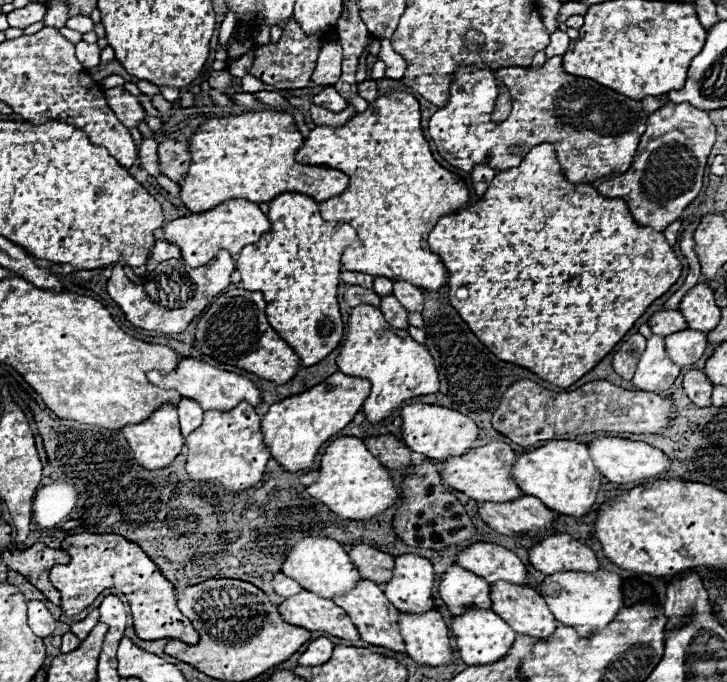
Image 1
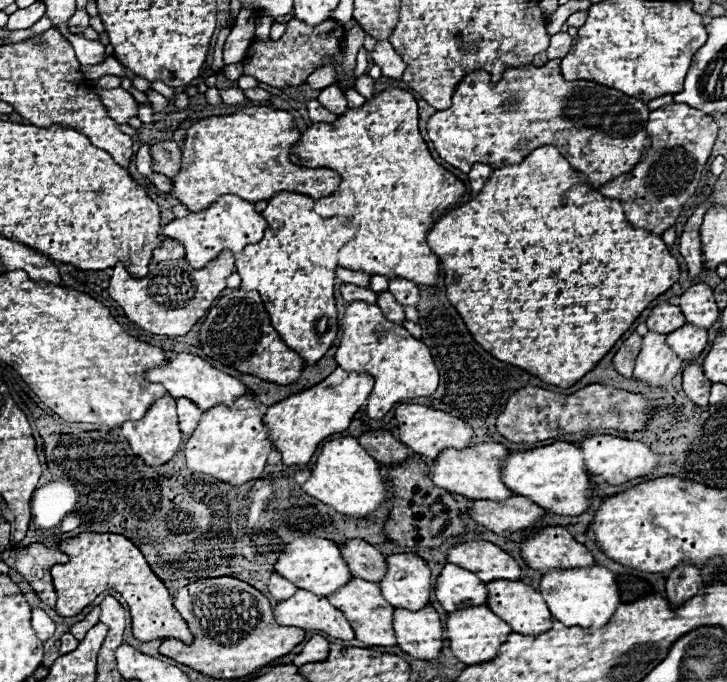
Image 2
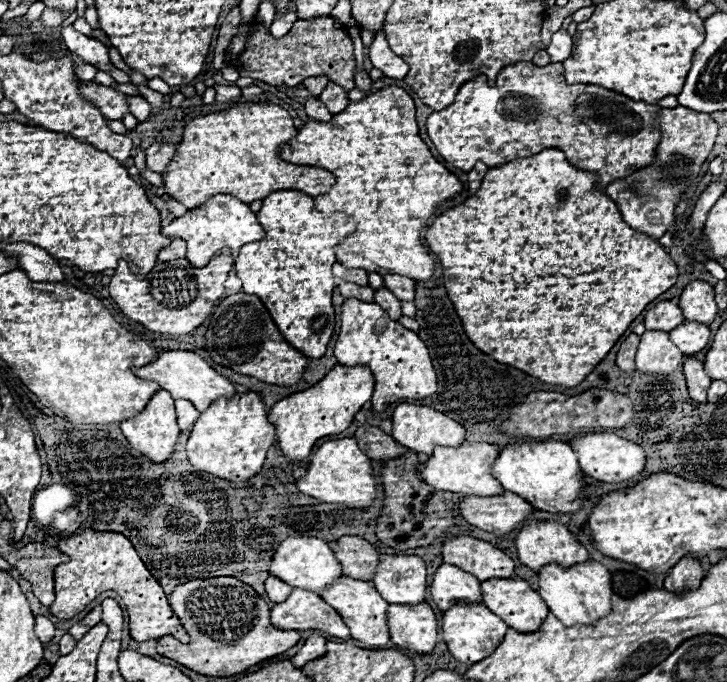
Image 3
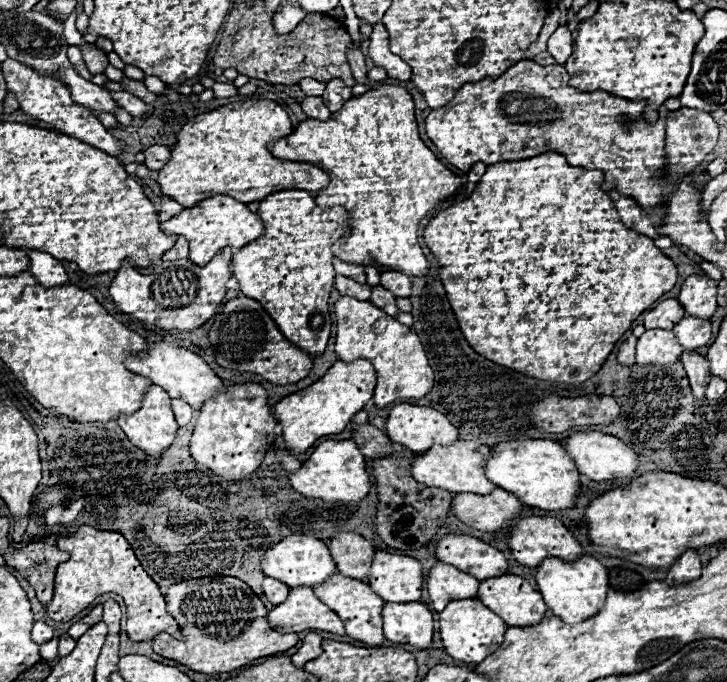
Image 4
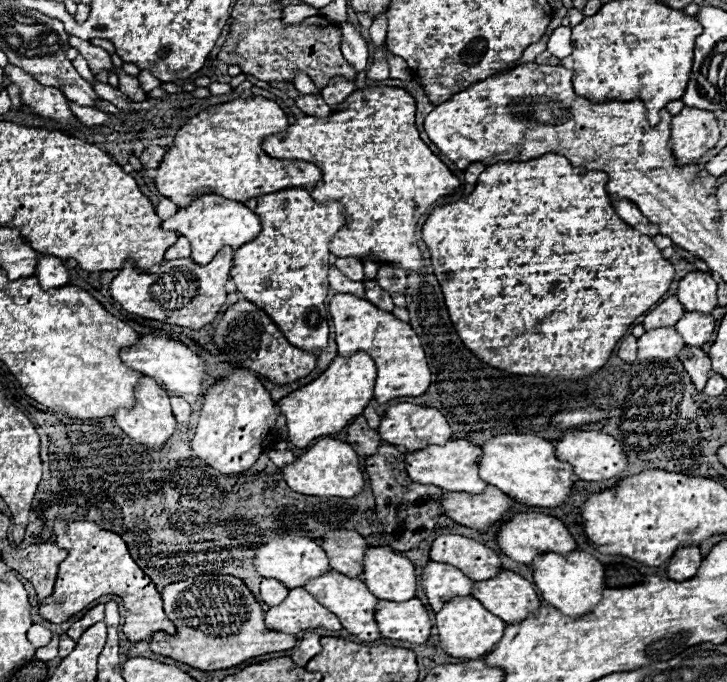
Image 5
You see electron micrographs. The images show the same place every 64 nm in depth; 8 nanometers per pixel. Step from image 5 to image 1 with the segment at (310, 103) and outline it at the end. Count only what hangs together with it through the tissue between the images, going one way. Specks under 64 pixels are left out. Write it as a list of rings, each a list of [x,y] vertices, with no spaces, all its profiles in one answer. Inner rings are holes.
[[[316,104],[310,106],[310,116],[312,116],[314,124],[340,126],[340,124],[346,124],[346,122],[352,118],[352,114],[356,114],[356,110],[354,110],[352,106],[348,106],[344,112],[338,112],[338,114],[334,114],[334,112],[326,110],[326,108],[320,108],[320,106],[316,106]]]

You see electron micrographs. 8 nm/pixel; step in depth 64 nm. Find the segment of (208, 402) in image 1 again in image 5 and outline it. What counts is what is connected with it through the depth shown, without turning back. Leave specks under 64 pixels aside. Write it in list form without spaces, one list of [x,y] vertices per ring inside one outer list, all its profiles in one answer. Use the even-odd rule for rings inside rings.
[[[140,334],[136,344],[120,350],[120,358],[132,370],[138,370],[140,374],[154,378],[170,396],[182,396],[190,404],[196,402],[196,398],[206,392],[204,390],[206,386],[202,386],[202,382],[208,378],[204,372],[204,360],[178,340],[152,336],[152,334]]]

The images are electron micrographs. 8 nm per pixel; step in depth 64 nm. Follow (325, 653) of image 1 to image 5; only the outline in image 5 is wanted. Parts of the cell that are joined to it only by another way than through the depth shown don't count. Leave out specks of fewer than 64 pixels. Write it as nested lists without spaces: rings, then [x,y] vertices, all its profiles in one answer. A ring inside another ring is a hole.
[[[306,632],[298,644],[298,650],[292,654],[292,660],[298,664],[298,666],[306,666],[318,652],[322,652],[322,646],[320,646],[320,636],[314,634],[314,632]]]

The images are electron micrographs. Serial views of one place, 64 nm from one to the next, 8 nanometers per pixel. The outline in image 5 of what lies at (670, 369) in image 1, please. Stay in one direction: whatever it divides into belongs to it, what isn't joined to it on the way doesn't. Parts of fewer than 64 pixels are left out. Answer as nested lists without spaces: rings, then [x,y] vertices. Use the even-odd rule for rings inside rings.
[[[674,326],[648,330],[638,338],[638,358],[674,358],[684,348],[682,336],[678,336]]]

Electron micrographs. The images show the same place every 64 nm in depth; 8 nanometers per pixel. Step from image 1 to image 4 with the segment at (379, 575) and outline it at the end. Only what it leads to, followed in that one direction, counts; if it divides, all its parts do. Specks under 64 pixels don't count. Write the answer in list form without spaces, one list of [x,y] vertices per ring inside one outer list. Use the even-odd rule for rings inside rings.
[[[340,532],[338,536],[326,540],[326,544],[340,574],[358,580],[368,576],[370,560],[376,550],[368,540],[356,532]]]

